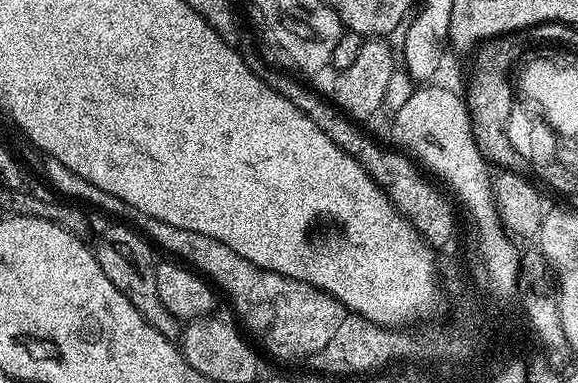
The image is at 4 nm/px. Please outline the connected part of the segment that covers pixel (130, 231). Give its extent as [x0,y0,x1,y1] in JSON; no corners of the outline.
[93,222,180,341]

